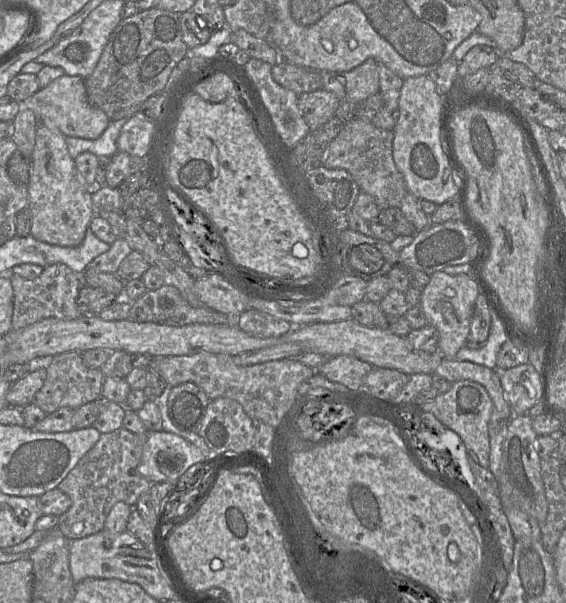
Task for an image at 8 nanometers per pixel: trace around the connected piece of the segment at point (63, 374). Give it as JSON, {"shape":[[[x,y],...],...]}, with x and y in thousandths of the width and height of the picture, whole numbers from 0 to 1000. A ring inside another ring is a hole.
{"shape":[[[120,582],[101,587],[94,590],[83,609],[80,633],[64,652],[60,667],[81,687],[110,675],[136,678],[148,670],[178,662],[184,627],[178,612],[152,607],[141,584]]]}

